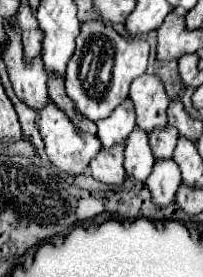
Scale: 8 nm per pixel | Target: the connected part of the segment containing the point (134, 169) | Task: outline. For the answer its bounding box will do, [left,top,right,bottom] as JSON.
[124,127,154,181]

